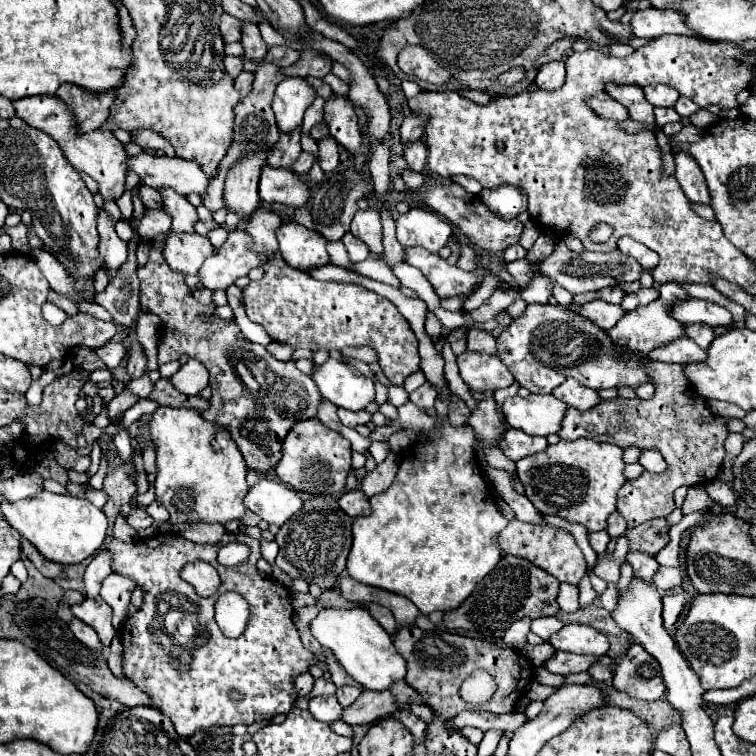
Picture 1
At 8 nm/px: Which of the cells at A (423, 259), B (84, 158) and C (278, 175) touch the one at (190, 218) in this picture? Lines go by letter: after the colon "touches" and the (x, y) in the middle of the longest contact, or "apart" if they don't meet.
A: apart
B: apart
C: apart

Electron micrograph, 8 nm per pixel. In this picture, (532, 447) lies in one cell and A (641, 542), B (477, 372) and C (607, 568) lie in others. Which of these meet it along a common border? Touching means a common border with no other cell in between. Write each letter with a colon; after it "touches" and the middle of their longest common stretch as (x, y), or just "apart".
A: apart
B: apart
C: apart

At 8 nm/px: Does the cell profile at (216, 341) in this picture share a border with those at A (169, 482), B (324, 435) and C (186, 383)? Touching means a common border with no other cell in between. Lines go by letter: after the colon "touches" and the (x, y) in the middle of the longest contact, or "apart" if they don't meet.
A: touches (230, 435)
B: touches (287, 433)
C: touches (203, 366)

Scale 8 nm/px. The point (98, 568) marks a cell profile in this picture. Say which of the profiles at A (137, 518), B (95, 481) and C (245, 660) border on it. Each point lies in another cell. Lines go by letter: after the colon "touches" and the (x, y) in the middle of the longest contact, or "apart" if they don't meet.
A: apart
B: apart
C: touches (111, 557)

